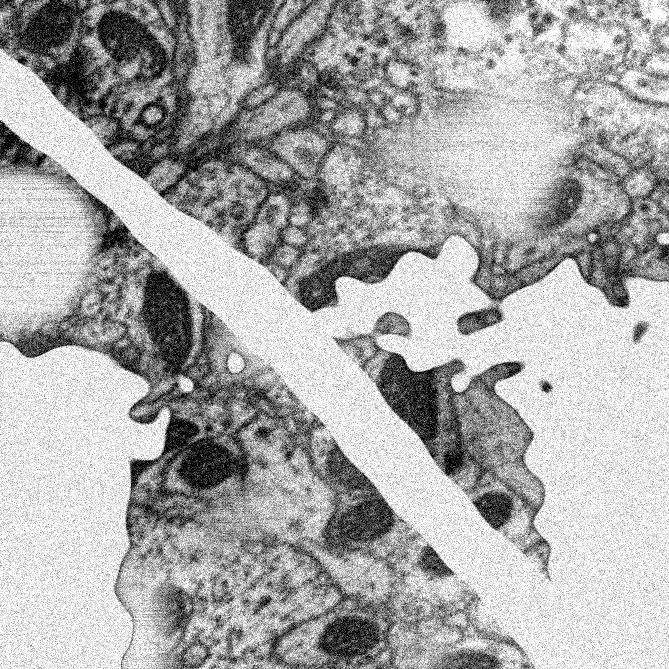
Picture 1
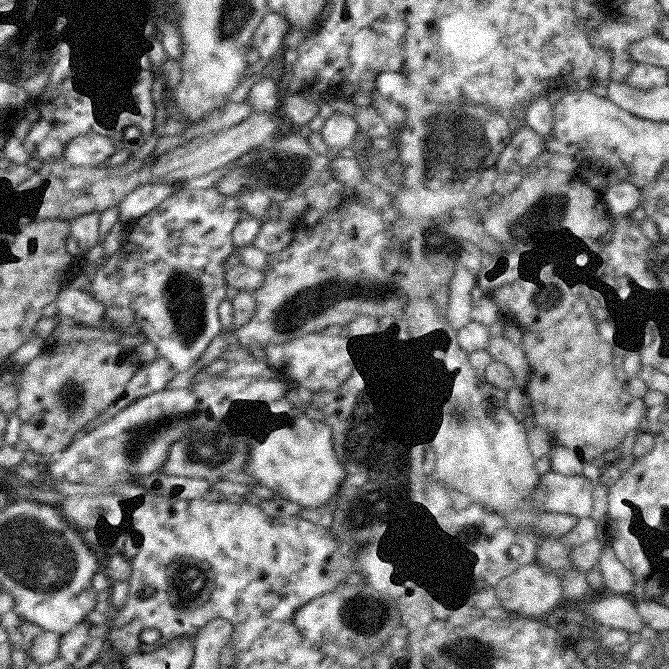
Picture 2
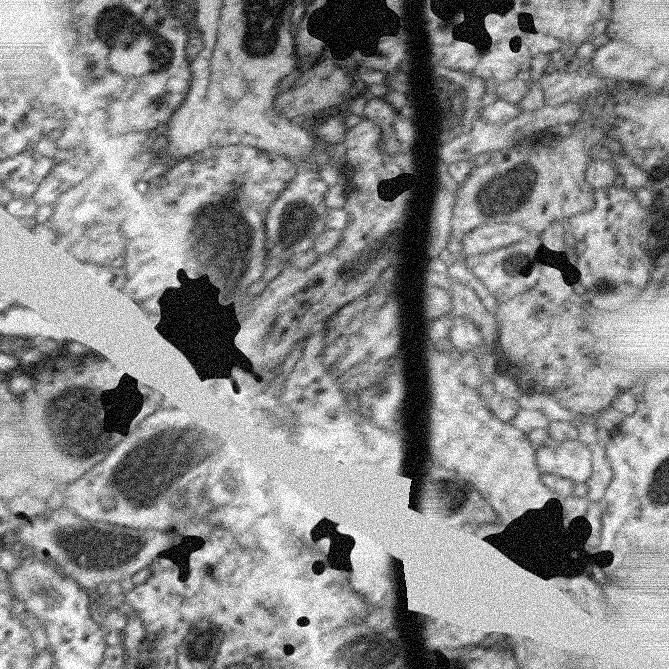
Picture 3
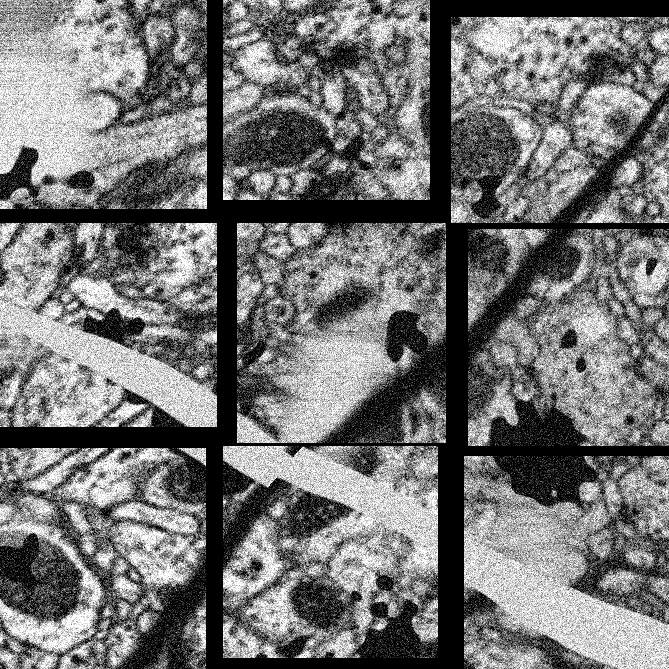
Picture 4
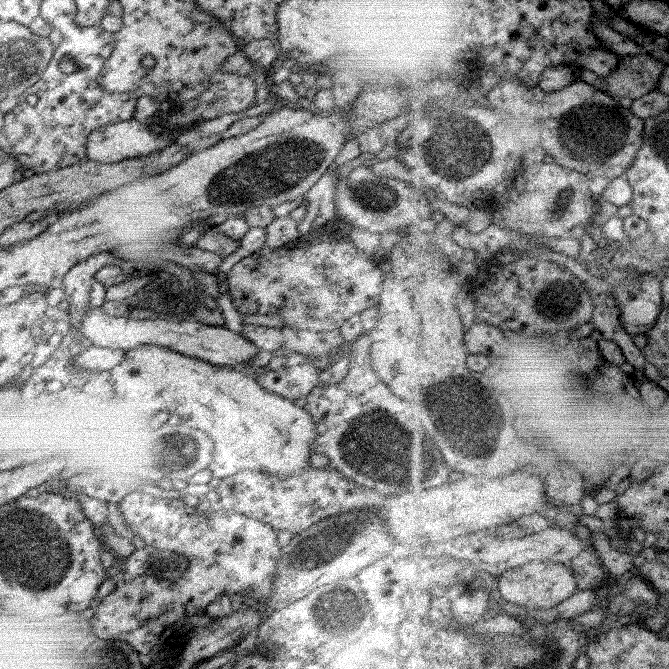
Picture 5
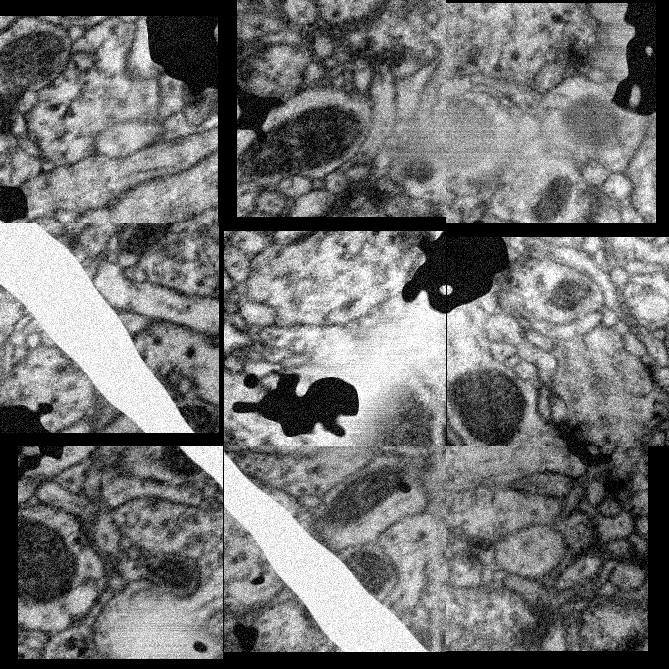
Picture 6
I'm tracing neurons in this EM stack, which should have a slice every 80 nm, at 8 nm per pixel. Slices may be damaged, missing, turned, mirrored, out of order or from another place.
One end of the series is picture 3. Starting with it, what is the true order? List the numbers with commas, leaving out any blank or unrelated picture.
3, 1, 2, 4, 6, 5

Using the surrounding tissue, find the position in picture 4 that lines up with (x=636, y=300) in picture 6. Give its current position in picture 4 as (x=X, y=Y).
(x=634, y=269)

